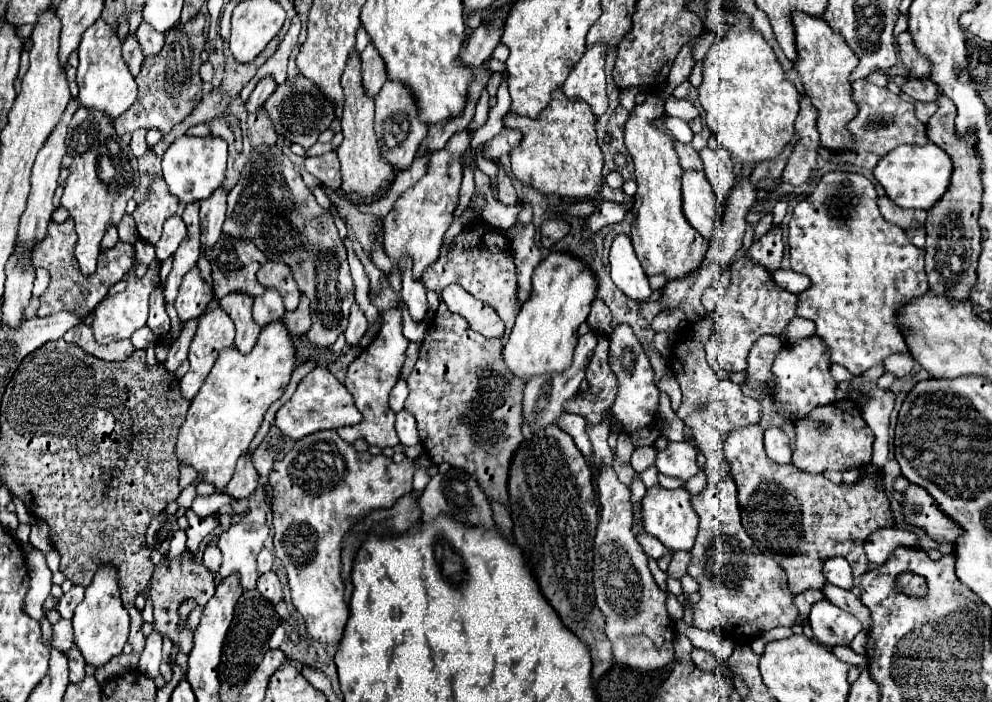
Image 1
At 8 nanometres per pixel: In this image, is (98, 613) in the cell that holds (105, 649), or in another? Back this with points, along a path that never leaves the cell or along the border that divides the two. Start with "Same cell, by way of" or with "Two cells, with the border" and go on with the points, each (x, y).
Same cell, by way of (101, 638)

